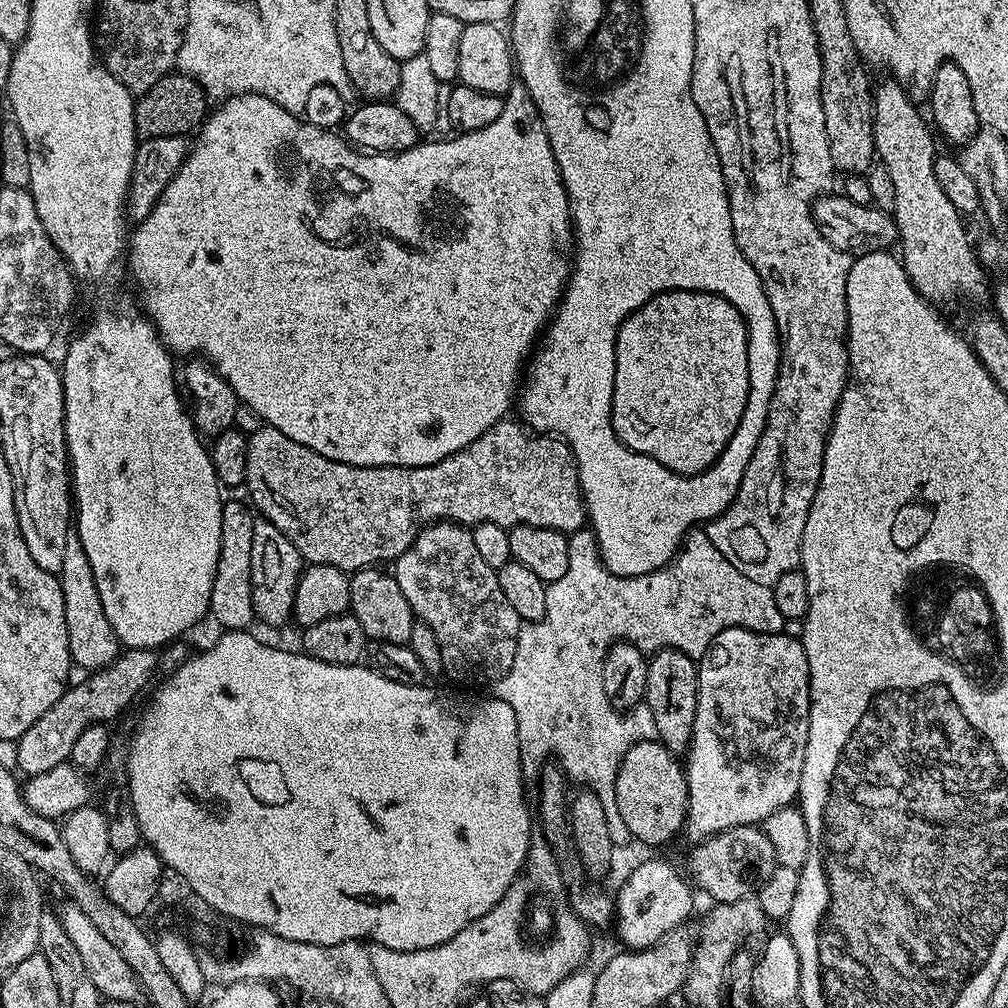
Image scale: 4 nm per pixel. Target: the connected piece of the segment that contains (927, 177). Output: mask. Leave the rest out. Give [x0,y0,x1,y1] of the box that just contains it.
[874,82,989,306]

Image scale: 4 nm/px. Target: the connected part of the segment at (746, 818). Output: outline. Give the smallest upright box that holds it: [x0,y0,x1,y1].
[686,628,811,842]

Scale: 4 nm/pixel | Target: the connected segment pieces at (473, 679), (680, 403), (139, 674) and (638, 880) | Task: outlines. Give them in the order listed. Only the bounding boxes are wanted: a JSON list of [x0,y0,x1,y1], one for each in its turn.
[[394,522,521,686],[612,292,749,476],[16,648,159,777],[614,860,694,950]]

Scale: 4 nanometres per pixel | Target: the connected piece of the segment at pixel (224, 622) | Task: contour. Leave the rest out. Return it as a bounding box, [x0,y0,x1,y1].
[208,498,257,630]

